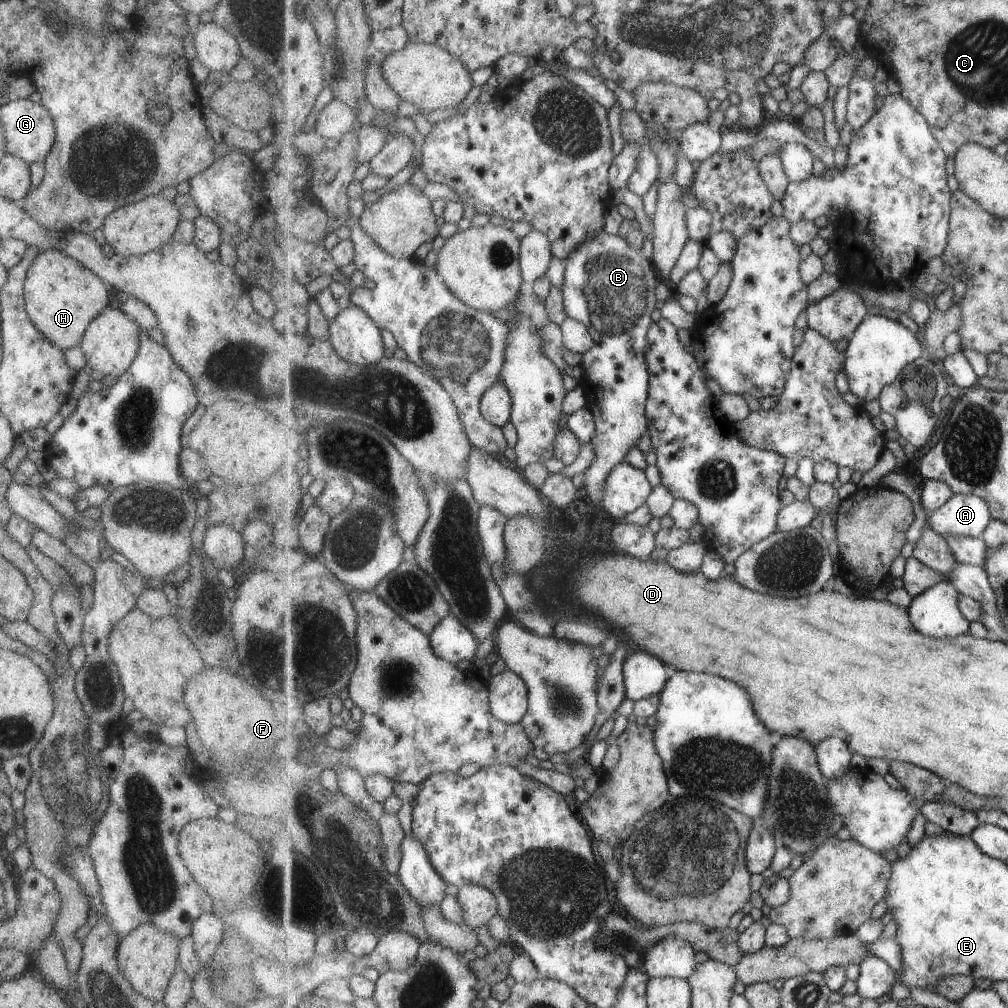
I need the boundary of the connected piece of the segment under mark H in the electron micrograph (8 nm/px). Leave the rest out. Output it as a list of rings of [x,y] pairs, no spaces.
[[[59,250],[39,252],[24,278],[23,304],[35,329],[61,351],[80,344],[87,324],[109,303],[109,287],[81,262]]]

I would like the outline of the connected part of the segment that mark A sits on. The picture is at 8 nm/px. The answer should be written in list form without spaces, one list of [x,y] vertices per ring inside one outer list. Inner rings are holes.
[[[955,493],[953,498],[946,504],[943,504],[939,510],[930,514],[930,518],[931,526],[935,528],[935,531],[947,539],[949,536],[957,536],[957,538],[979,538],[992,522],[990,505],[983,498],[962,493]]]

